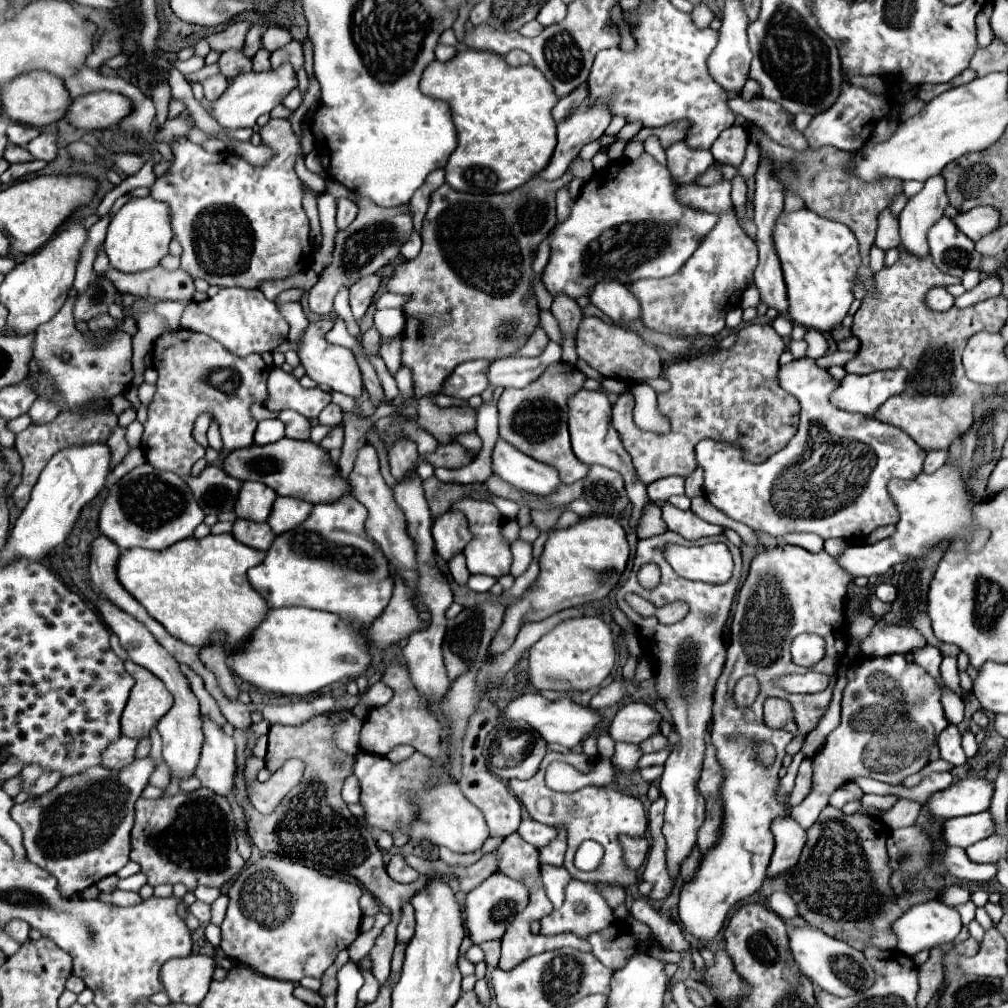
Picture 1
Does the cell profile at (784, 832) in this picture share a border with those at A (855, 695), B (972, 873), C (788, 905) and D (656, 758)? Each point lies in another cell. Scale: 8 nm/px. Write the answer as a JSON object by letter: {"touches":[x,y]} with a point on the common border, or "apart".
{"A":{"touches":[796,820]},"B":"apart","C":"apart","D":"apart"}

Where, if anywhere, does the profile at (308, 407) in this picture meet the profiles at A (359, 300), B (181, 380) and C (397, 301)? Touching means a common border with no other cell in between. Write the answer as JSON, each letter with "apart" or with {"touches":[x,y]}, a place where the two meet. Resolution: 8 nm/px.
{"A":"apart","B":{"touches":[267,387]},"C":"apart"}

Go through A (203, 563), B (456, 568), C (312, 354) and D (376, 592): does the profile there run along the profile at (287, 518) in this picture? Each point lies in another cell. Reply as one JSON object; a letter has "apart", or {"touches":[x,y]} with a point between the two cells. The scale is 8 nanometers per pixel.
{"A":"apart","B":"apart","C":"apart","D":{"touches":[300,524]}}

